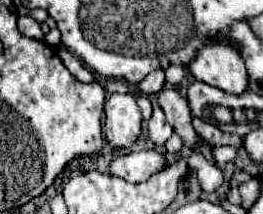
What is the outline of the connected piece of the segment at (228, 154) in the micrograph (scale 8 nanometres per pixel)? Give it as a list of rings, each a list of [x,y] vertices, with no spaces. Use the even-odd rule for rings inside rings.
[[[214,146],[214,148],[212,148],[212,156],[214,156],[214,162],[216,162],[218,166],[224,166],[226,162],[230,162],[230,160],[236,158],[236,148]]]

